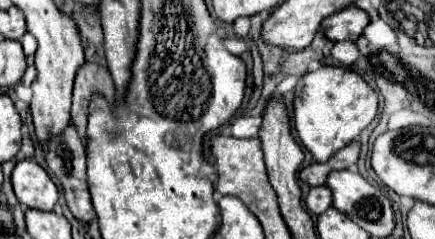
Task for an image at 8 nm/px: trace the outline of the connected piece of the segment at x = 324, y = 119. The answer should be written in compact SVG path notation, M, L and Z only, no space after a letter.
M322 65L316 71L308 71L296 85L294 101L294 125L304 147L316 161L328 161L338 149L346 147L352 139L366 129L378 111L378 97L374 89L354 71L342 67Z

